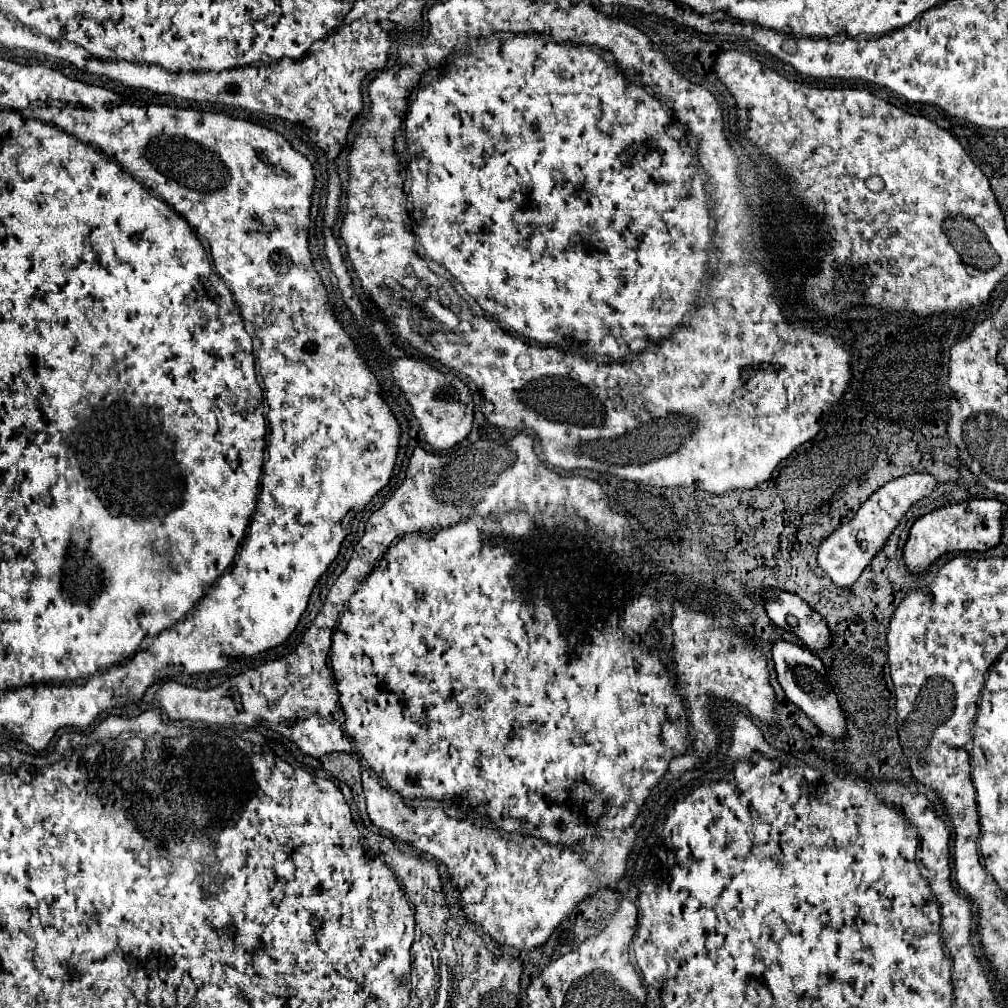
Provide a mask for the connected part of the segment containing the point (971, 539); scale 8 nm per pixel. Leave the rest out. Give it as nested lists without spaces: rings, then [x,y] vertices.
[[[969,500],[951,506],[943,506],[921,516],[913,526],[909,540],[905,544],[905,566],[913,574],[925,574],[933,562],[937,562],[947,552],[985,552],[1001,542],[1001,520],[1007,514],[1007,506],[999,500]]]

